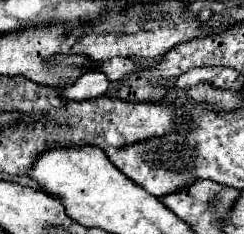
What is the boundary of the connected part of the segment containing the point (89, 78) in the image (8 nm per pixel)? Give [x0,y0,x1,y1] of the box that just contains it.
[60,72,108,100]

